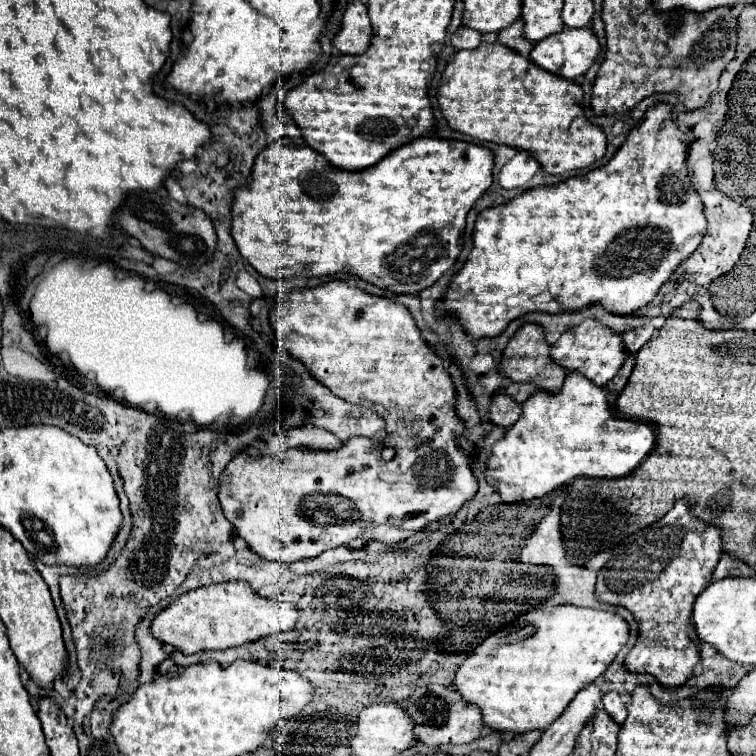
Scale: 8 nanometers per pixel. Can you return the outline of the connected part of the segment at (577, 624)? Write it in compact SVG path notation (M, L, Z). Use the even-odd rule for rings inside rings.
M578 606L536 608L484 638L484 642L476 646L474 652L462 662L452 686L456 692L460 692L466 704L476 704L480 708L482 722L490 730L504 734L546 730L566 710L572 698L612 664L626 640L628 624L618 614Z

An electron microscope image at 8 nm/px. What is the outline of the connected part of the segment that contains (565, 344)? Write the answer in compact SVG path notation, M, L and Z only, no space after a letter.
M584 320L580 326L564 332L558 342L550 348L550 358L558 366L566 368L568 372L580 372L588 380L592 380L596 386L604 386L608 380L616 376L620 366L626 360L626 352L622 346L622 338L596 320Z

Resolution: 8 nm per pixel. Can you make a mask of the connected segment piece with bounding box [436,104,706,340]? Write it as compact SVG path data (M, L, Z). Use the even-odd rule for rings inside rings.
M656 104L648 108L644 118L630 130L626 142L620 146L620 150L614 154L614 158L596 170L590 170L586 176L574 176L568 178L566 182L554 184L554 186L540 186L526 190L512 198L510 202L502 206L492 206L486 208L478 214L476 228L474 228L474 246L472 252L468 254L466 264L454 274L444 298L438 304L438 314L436 316L454 316L458 318L458 324L464 328L464 332L470 336L470 340L480 340L480 338L494 338L498 336L512 320L530 314L530 312L546 312L546 314L560 314L560 312L576 312L592 304L600 304L604 310L618 314L618 316L628 316L634 314L636 310L644 308L660 290L660 286L672 276L676 266L686 260L700 244L700 238L706 230L706 220L702 214L702 202L696 190L690 186L690 176L686 170L686 142L682 142L682 132L676 128L672 120L672 110L668 104Z

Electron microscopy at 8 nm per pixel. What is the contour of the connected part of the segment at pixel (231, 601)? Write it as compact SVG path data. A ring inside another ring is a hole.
M222 582L178 596L170 606L154 616L150 634L162 644L170 644L184 654L194 654L200 650L226 650L242 646L260 640L262 636L290 630L296 620L298 610L294 604L262 598L244 582Z

